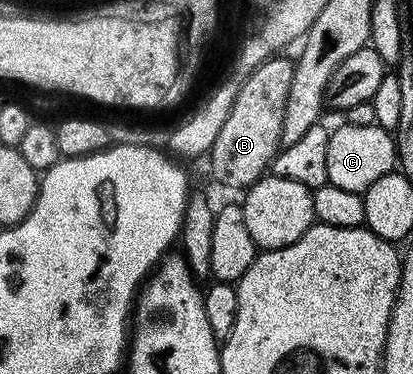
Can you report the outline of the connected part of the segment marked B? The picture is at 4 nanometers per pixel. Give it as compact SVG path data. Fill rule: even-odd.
M274 56L251 71L249 77L240 83L231 116L227 116L207 155L209 170L219 185L241 192L266 177L282 147L283 114L291 92L293 67L294 63L290 59L288 62L285 56Z

